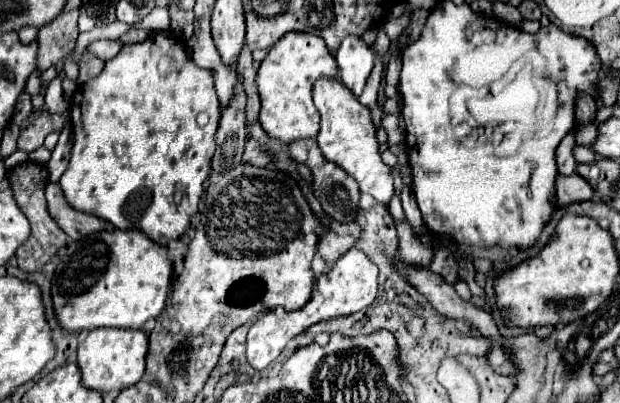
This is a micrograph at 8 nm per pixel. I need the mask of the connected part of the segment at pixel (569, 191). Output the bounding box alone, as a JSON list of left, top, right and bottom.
[556,176,594,206]

